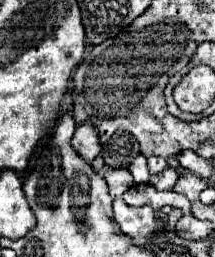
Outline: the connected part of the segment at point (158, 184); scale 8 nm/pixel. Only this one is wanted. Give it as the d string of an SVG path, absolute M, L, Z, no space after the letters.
M167 168L167 170L163 170L161 174L151 176L149 184L153 184L157 190L173 190L177 178L179 178L179 174L177 174L173 168Z

